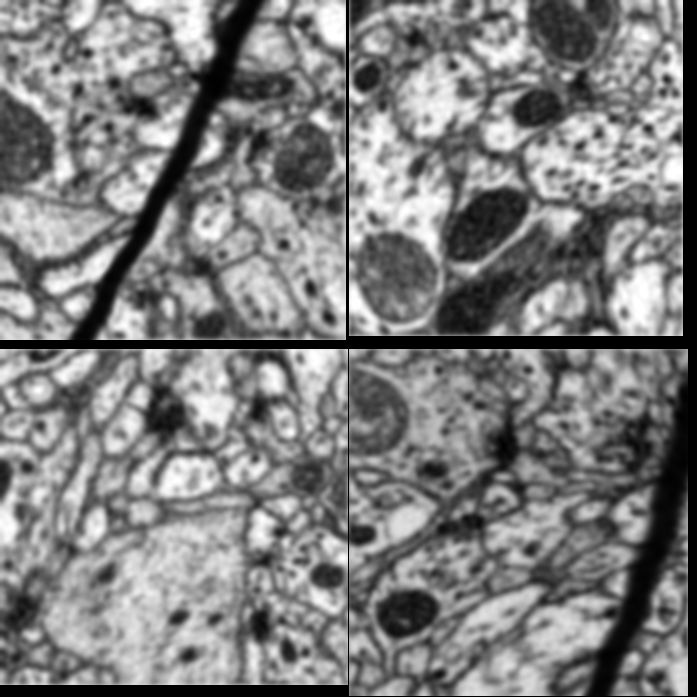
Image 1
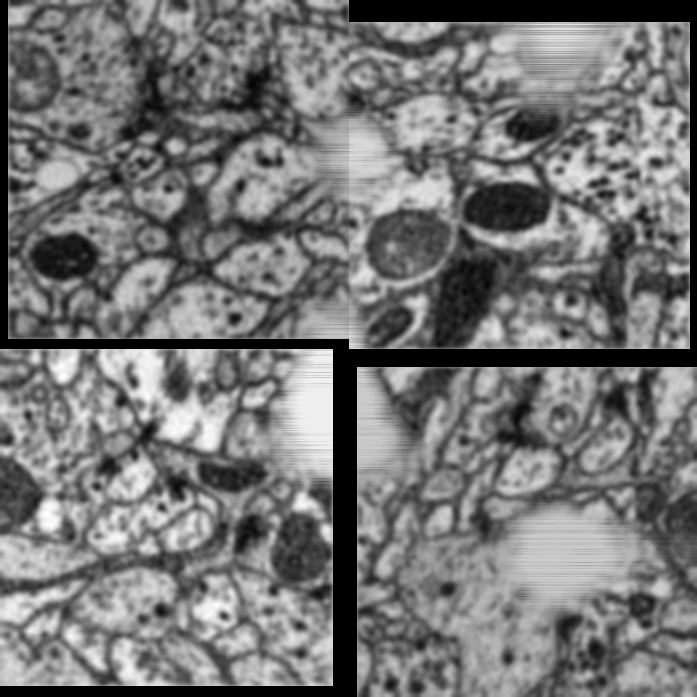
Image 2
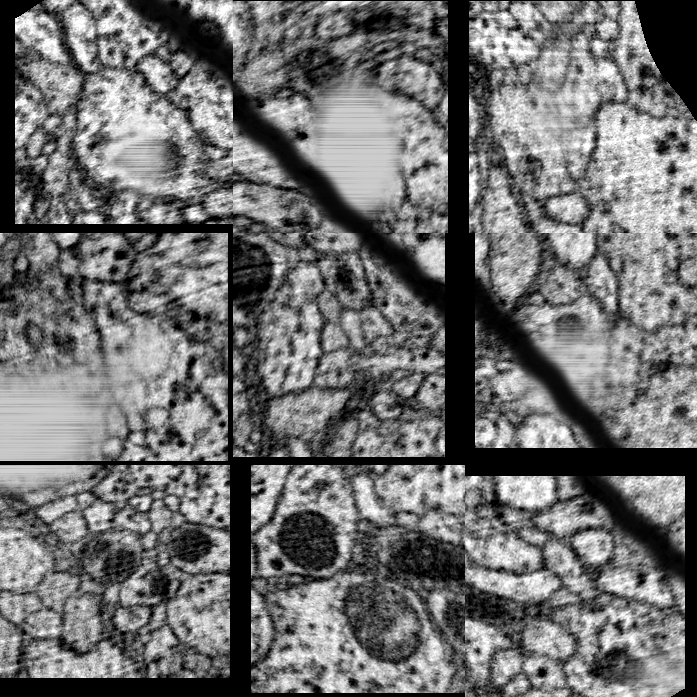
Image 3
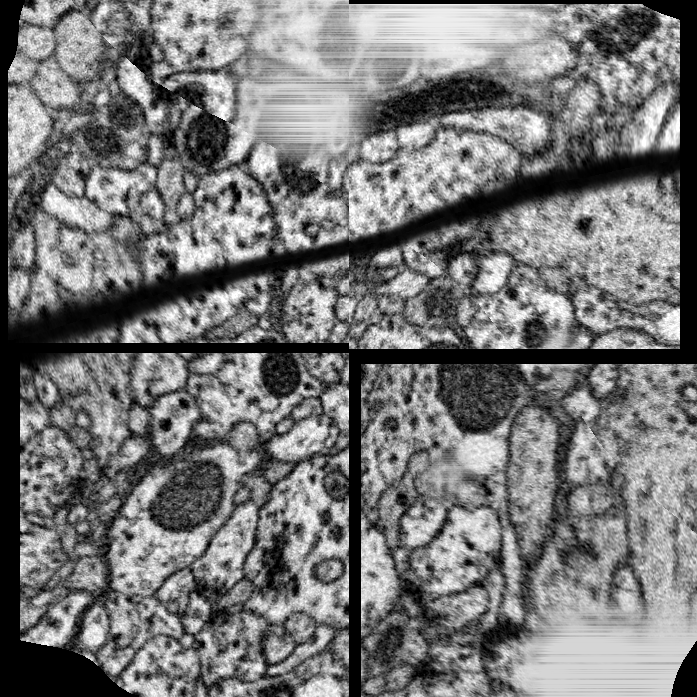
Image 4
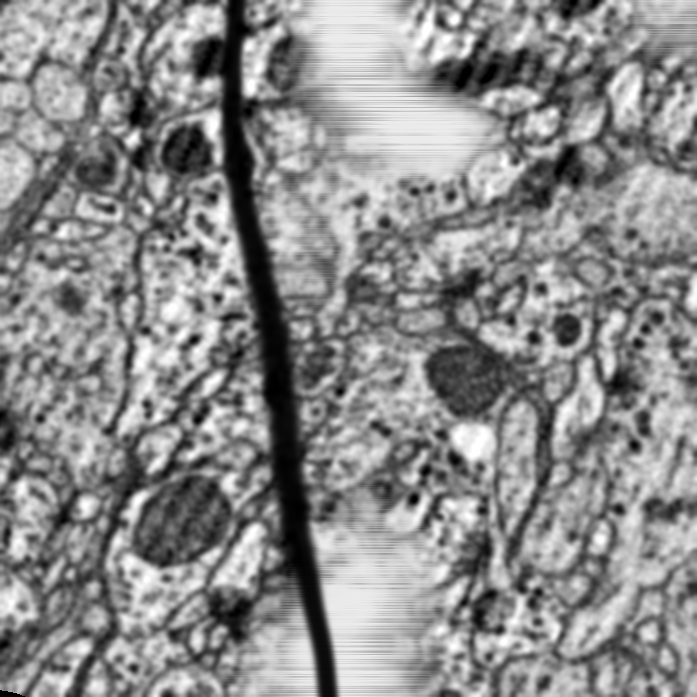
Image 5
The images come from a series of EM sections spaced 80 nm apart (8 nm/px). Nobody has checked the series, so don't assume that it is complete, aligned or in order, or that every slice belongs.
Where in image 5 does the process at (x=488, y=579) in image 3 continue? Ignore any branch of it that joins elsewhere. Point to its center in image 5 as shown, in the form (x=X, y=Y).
(x=513, y=101)

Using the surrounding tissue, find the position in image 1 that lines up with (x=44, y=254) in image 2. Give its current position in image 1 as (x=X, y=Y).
(x=387, y=610)

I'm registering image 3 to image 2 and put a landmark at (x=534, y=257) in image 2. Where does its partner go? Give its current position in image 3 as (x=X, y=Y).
(x=353, y=506)

